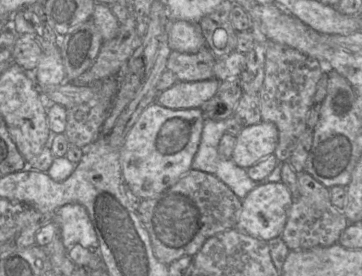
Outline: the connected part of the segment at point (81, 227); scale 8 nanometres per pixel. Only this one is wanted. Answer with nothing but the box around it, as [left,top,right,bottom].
[54,203,99,253]

